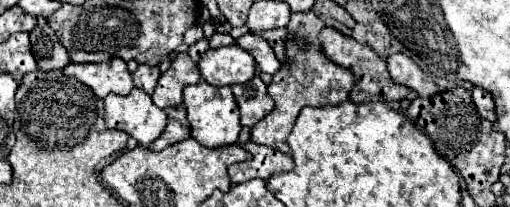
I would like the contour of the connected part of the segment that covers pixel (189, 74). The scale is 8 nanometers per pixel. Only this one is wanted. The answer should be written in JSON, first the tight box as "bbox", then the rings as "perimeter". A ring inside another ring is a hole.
{"bbox":[152,53,202,109],"perimeter":[[[178,53],[172,61],[172,65],[168,67],[166,73],[160,75],[158,79],[158,85],[156,85],[156,91],[152,95],[152,101],[160,107],[160,109],[166,109],[166,107],[174,107],[174,105],[180,105],[182,101],[182,89],[186,85],[192,85],[192,83],[198,83],[202,77],[198,73],[198,67],[196,63],[188,57],[188,53]]]}

